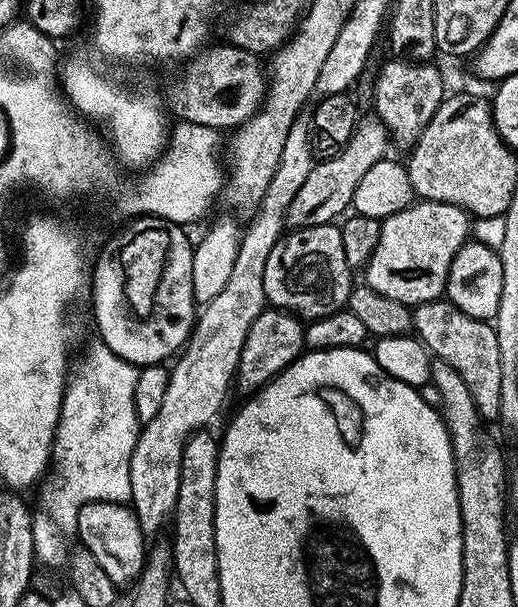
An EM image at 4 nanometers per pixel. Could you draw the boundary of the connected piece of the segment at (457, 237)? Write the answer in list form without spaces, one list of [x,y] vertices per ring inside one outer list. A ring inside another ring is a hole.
[[[436,200],[414,202],[381,221],[379,241],[364,268],[365,283],[372,290],[407,306],[435,301],[446,292],[453,259],[467,244],[471,232],[472,220],[465,208],[440,204]]]

